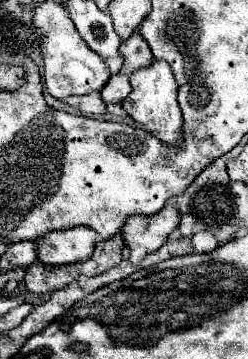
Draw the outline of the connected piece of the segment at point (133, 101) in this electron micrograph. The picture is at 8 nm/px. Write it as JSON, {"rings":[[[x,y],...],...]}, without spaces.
{"rings":[[[154,61],[150,67],[138,69],[130,77],[130,85],[132,85],[132,91],[122,101],[122,107],[126,109],[126,113],[134,121],[138,121],[148,133],[158,137],[164,145],[170,145],[174,149],[182,147],[184,125],[182,125],[182,113],[176,101],[176,79],[170,71],[170,65],[166,65],[166,61]]]}

